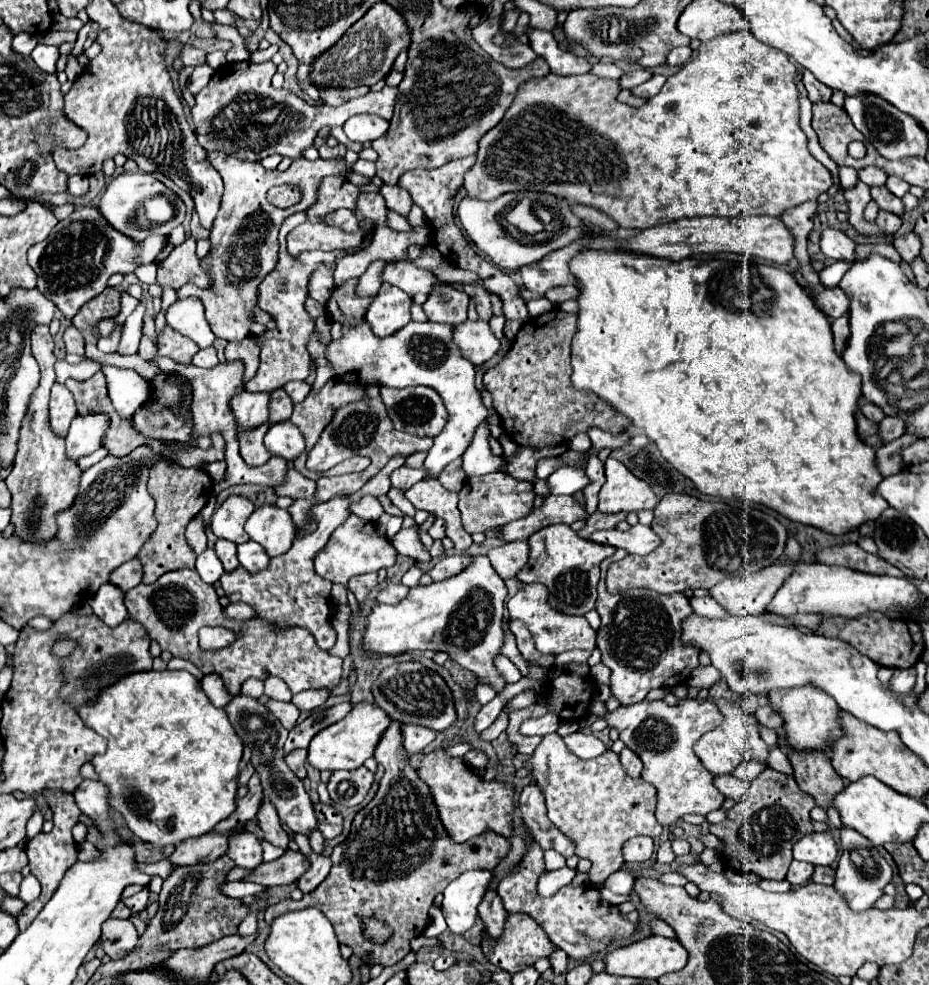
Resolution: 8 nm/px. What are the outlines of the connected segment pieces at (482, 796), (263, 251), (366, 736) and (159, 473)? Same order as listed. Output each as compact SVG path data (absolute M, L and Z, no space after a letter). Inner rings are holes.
M440 747L428 753L420 767L418 777L430 787L440 813L440 821L446 827L446 833L458 843L482 835L484 831L494 831L502 837L512 835L512 813L514 813L514 785L504 781L486 781L478 777L462 757L450 757Z
M208 153L212 167L220 173L224 181L224 195L218 217L214 219L210 241L212 251L202 259L202 265L214 277L214 285L210 289L200 289L196 285L184 285L178 289L178 297L198 297L206 309L206 321L210 323L216 337L224 341L242 341L250 335L252 309L256 307L256 293L262 277L274 269L278 261L278 231L286 217L308 211L318 201L318 185L326 175L346 175L346 161L306 161L298 159L286 171L268 171L256 161L242 161L228 153ZM296 183L302 189L302 201L288 209L278 209L268 203L266 193L274 185Z
M366 701L354 703L352 709L350 709L350 713L348 713L342 721L334 723L334 725L330 725L330 727L326 727L326 729L322 729L322 731L310 741L310 747L308 747L308 761L310 761L310 765L312 765L314 769L320 769L320 771L324 771L324 769L328 769L328 771L358 769L368 757L374 755L374 749L376 749L378 741L382 739L382 735L384 735L384 731L388 729L390 723L392 723L392 719L390 719L388 713L382 711L380 707L376 707L376 705L372 705L372 703L366 703Z
M160 459L150 469L148 493L156 501L154 515L156 515L158 527L138 553L138 561L142 563L142 569L144 569L142 583L146 583L146 585L154 583L160 575L164 575L168 571L176 571L182 567L194 569L196 553L186 543L184 531L186 531L186 525L190 523L190 519L194 519L202 511L202 507L208 503L208 499L212 495L212 479L206 473L206 469L192 469L192 467L184 469L184 467L178 467L178 465L172 465L172 463L166 463L164 459Z

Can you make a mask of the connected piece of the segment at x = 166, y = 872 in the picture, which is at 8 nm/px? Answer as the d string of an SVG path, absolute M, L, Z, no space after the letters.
M168 859L158 861L158 863L152 863L152 865L138 865L138 867L140 867L140 871L144 871L148 875L158 875L162 879L168 879L172 875L172 871L176 869L174 863L170 863Z

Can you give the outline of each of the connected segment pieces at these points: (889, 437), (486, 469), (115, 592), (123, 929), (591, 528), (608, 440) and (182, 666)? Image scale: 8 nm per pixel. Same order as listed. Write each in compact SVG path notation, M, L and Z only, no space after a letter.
M884 417L880 421L880 437L884 443L890 443L906 433L906 423L900 417Z
M482 423L476 429L472 445L462 455L462 469L464 469L466 477L474 477L474 475L486 475L486 473L498 471L498 467L502 463L504 463L502 457L494 457L490 453L490 447L488 447L488 427Z
M104 583L98 589L98 593L90 599L90 607L94 615L108 627L118 627L128 617L122 591L110 583Z
M108 919L102 925L102 947L110 959L126 957L138 943L138 933L128 919Z
M596 511L596 513L592 513L592 515L586 519L586 525L578 531L578 535L580 535L582 539L588 539L588 537L590 537L594 531L598 531L598 529L614 529L616 523L622 521L624 517L626 517L626 513L606 515L606 513Z
M590 429L590 439L592 439L592 449L586 453L584 463L588 461L592 451L600 451L602 447L612 447L618 449L622 445L626 445L630 441L630 433L618 433L618 437L614 437L614 433L604 431L604 429Z
M172 657L168 662L167 668L169 670L186 670L194 675L198 680L201 680L204 674L192 662L183 660L178 657Z

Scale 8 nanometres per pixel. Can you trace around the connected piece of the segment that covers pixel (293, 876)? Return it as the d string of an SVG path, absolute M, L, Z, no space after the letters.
M286 851L280 859L272 863L262 863L256 867L250 875L244 877L244 881L260 883L264 887L276 887L276 885L290 885L294 883L304 871L308 869L308 861L300 851Z

